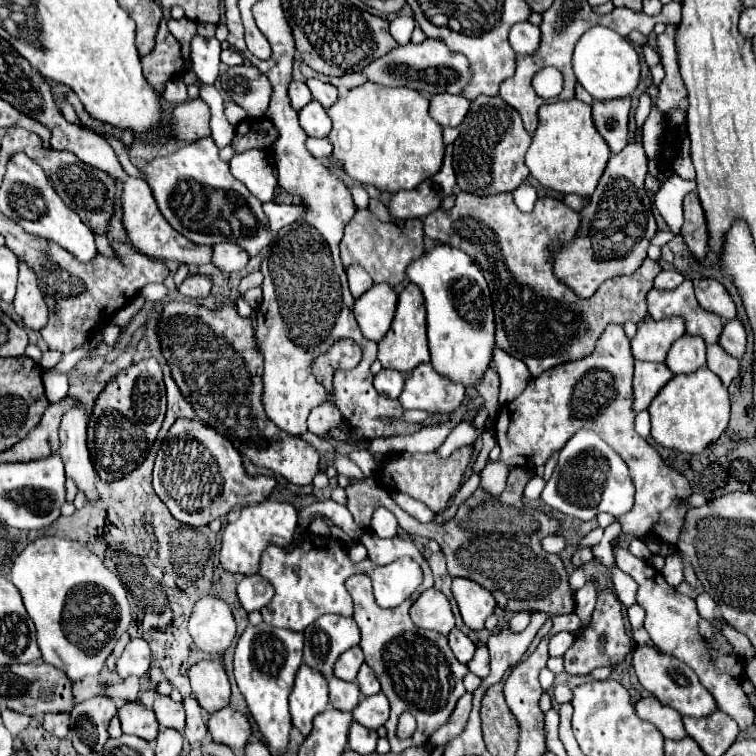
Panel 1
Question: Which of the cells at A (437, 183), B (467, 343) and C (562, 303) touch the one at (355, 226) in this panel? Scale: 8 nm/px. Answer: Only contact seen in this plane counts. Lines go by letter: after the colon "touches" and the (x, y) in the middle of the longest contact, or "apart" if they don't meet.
A: touches (413, 218)
B: touches (411, 262)
C: touches (423, 226)

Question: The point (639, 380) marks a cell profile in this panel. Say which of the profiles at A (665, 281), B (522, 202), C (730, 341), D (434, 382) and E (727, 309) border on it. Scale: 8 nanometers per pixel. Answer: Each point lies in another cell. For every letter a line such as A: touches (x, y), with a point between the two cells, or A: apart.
A: apart
B: apart
C: apart
D: apart
E: apart

